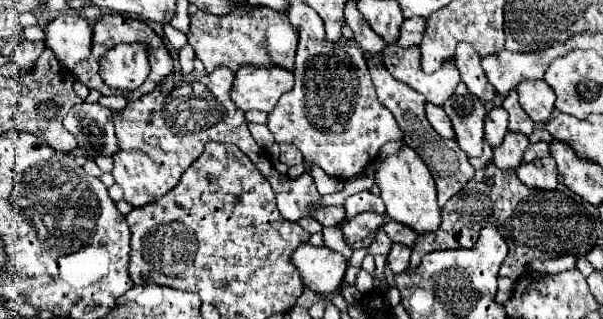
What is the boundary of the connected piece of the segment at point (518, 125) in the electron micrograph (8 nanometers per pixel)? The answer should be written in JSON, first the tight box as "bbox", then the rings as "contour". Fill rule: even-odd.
{"bbox":[503,89,535,135],"contour":[[[513,89],[509,93],[509,97],[503,101],[503,107],[505,111],[509,113],[509,131],[511,133],[525,133],[525,135],[531,135],[533,133],[533,127],[535,123],[531,121],[531,117],[521,109],[519,101],[517,101],[517,91]]]}

